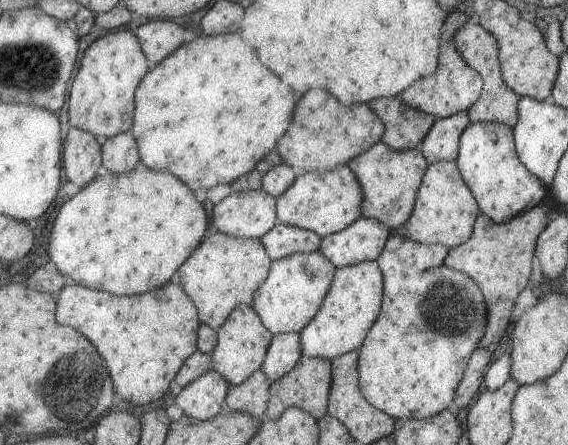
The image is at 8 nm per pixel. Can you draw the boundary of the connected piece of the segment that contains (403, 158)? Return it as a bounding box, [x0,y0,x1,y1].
[320,140,428,268]

